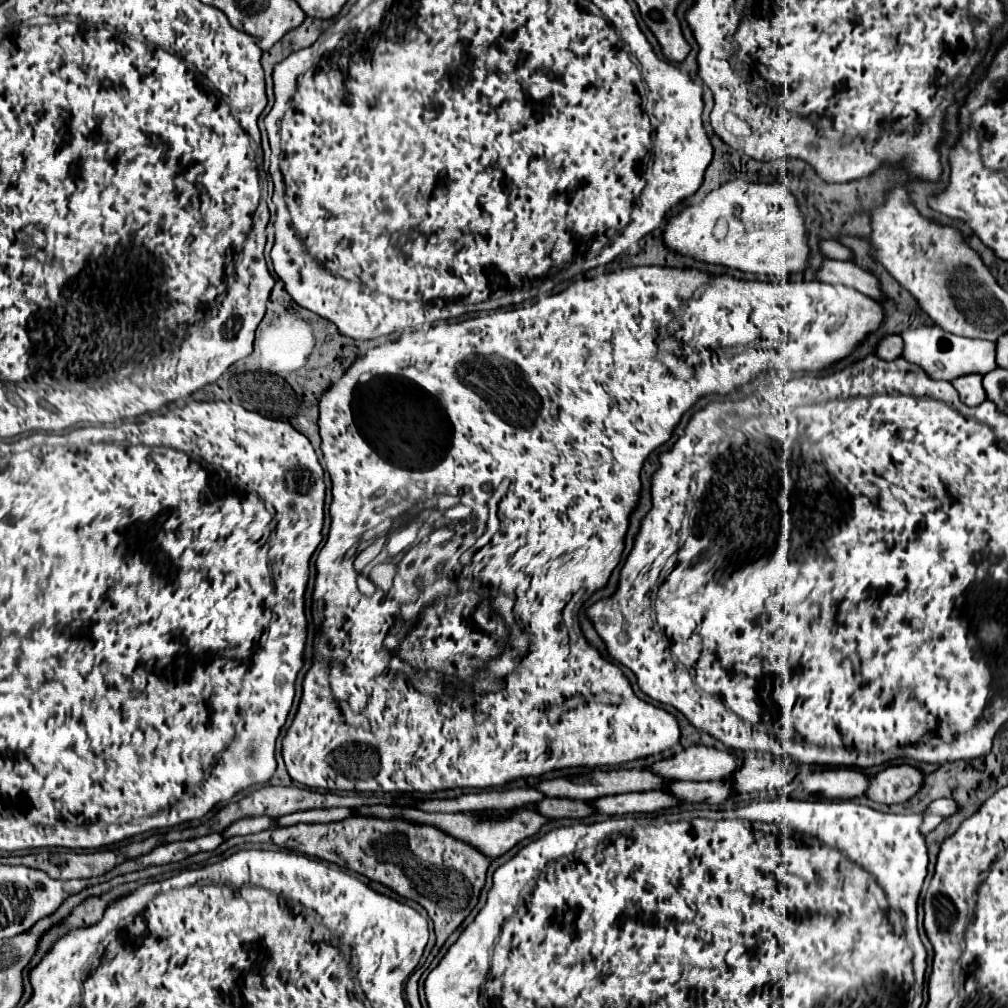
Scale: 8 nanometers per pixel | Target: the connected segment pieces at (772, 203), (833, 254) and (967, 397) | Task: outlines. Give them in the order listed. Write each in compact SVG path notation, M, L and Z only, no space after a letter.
M730 180L710 192L700 204L670 218L662 238L668 248L680 254L766 276L786 278L792 272L804 270L808 262L804 218L796 206L796 198L788 194L784 184Z
M822 240L818 244L818 248L826 258L834 258L834 260L850 260L852 258L852 252L836 240Z
M968 374L952 380L952 386L958 390L960 400L966 406L978 406L986 400L986 392L982 388L982 376L980 374Z

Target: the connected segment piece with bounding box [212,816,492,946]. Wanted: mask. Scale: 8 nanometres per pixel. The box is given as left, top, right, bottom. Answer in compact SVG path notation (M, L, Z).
M352 816L330 824L294 824L286 828L264 830L252 836L236 836L226 840L212 854L220 854L242 842L268 842L292 852L320 858L380 882L404 898L416 900L426 908L430 920L434 922L436 946L442 946L476 906L480 890L486 882L486 870L492 862L476 848L456 838L442 836L442 832L432 826L362 816Z

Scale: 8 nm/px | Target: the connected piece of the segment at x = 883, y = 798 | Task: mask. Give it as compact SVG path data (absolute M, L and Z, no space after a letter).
M888 766L870 774L866 796L878 804L900 804L910 800L922 786L922 772L914 766Z

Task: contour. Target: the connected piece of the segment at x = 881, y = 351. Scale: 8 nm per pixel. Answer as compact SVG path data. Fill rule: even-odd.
M886 334L876 346L876 356L882 360L892 360L892 358L900 356L900 350L902 350L900 336L898 334Z

